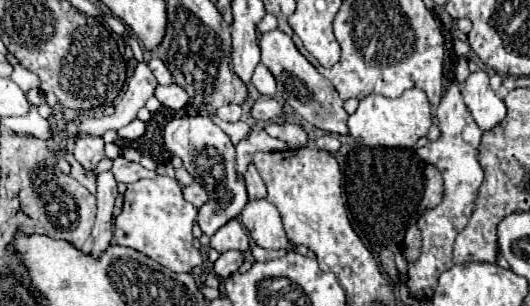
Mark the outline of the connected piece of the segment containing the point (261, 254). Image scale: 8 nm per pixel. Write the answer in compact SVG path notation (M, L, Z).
M251 242L251 254L257 262L267 262L267 260L273 260L273 258L281 258L287 254L287 250L267 250L267 248L261 248L257 244Z

